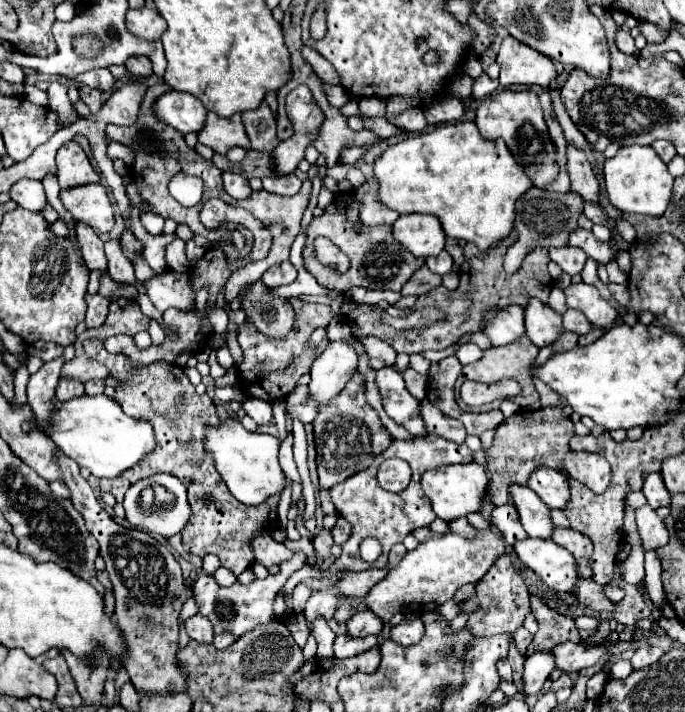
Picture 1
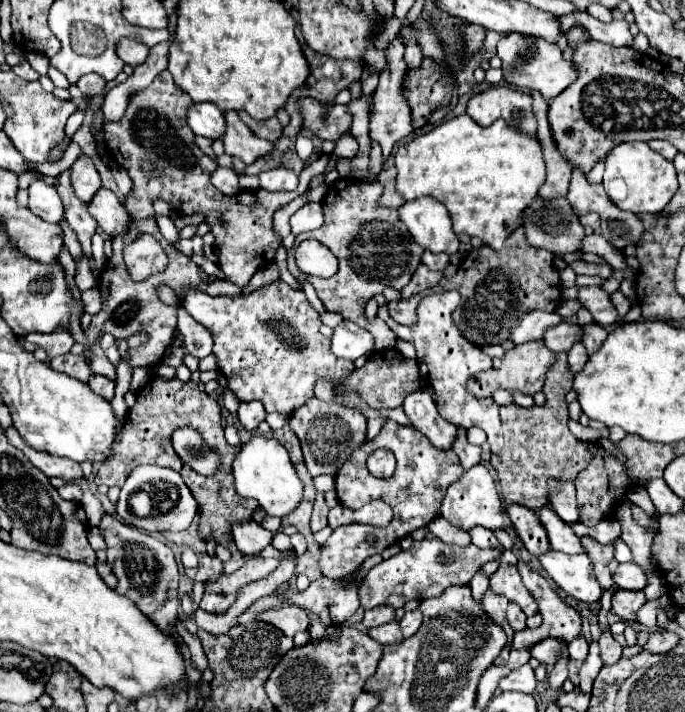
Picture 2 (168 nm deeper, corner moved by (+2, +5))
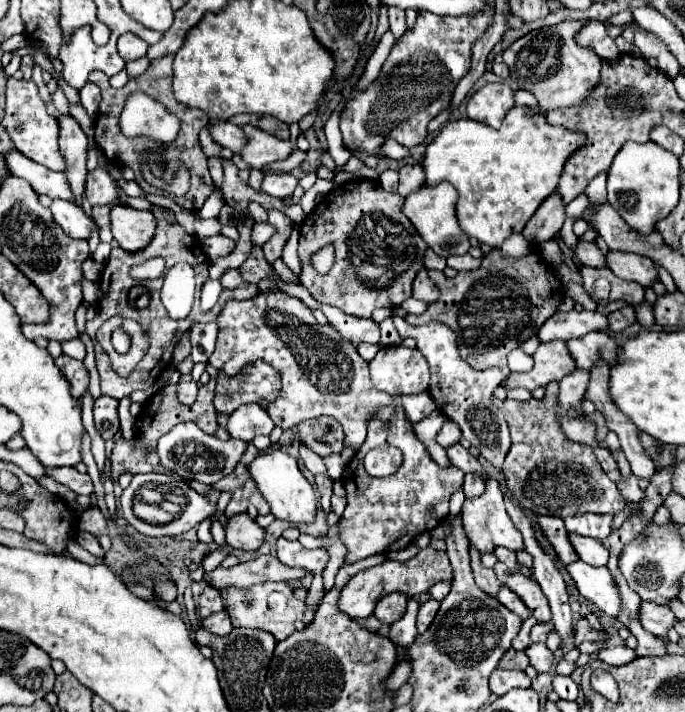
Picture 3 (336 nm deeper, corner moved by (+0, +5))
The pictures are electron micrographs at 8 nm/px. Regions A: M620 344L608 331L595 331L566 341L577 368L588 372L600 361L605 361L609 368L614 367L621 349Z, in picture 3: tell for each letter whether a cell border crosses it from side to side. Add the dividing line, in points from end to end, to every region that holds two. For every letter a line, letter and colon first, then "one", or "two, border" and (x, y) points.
A: one

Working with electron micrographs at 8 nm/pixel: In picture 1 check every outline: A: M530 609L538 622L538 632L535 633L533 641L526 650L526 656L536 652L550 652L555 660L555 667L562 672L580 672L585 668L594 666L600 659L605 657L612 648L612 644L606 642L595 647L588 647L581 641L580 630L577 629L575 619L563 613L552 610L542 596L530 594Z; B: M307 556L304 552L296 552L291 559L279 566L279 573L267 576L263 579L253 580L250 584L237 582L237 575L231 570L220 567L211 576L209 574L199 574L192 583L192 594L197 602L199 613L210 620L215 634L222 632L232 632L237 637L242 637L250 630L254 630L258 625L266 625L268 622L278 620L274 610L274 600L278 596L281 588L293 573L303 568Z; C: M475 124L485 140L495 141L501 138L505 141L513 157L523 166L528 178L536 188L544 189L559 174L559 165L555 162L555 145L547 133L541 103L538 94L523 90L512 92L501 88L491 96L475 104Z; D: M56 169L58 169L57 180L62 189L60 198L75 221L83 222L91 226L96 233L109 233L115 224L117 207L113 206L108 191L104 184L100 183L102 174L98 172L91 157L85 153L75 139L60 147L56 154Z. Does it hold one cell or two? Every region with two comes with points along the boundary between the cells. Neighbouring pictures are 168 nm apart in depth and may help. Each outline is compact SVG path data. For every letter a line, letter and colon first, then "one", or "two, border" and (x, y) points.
A: two, border (582, 642), (564, 641), (558, 644), (551, 652)
B: two, border (212, 575), (223, 586), (228, 586), (236, 581)
C: one
D: two, border (99, 183), (93, 182), (62, 189)

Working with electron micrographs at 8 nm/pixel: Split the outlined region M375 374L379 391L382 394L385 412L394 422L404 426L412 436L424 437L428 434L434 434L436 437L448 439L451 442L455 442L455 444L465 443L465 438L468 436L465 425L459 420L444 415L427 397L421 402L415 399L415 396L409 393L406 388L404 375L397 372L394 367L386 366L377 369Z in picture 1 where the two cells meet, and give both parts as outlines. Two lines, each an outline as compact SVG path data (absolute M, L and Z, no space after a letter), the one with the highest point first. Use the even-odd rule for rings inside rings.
M388 366L377 369L375 374L387 415L400 426L404 426L414 437L428 435L420 415L421 402L408 392L404 375Z
M427 397L421 401L420 415L428 434L448 439L455 444L465 443L465 438L468 436L465 425L459 420L444 415Z

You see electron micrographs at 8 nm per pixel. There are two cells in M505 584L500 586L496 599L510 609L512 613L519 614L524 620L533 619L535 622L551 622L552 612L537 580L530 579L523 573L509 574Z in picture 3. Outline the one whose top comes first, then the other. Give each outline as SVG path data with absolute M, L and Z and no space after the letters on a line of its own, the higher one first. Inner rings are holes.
M523 573L509 574L505 584L513 593L517 594L529 608L531 619L535 622L551 622L552 612L537 580L530 579Z
M506 584L500 586L499 592L496 593L496 599L512 613L519 614L524 620L531 619L529 608Z

